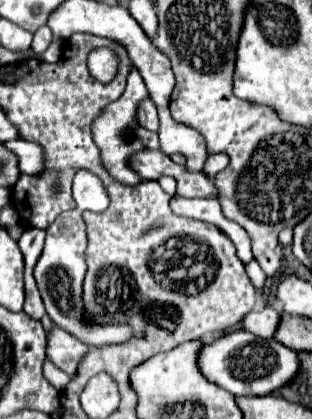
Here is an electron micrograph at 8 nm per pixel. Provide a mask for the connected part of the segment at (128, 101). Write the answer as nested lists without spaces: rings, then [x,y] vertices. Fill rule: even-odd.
[[[132,68],[130,76],[128,76],[128,84],[126,84],[124,94],[122,94],[118,100],[109,104],[103,113],[94,120],[94,124],[92,124],[94,140],[96,140],[98,148],[100,148],[104,166],[110,170],[110,174],[112,174],[116,180],[120,180],[120,182],[124,182],[124,184],[130,184],[130,186],[142,182],[142,178],[138,176],[138,172],[130,168],[130,158],[132,158],[136,152],[144,150],[144,144],[142,144],[142,140],[138,138],[136,130],[138,130],[138,106],[140,106],[140,102],[146,100],[146,98],[150,98],[150,94],[148,94],[148,90],[146,90],[146,84],[144,84],[142,76],[138,74],[138,70]]]

